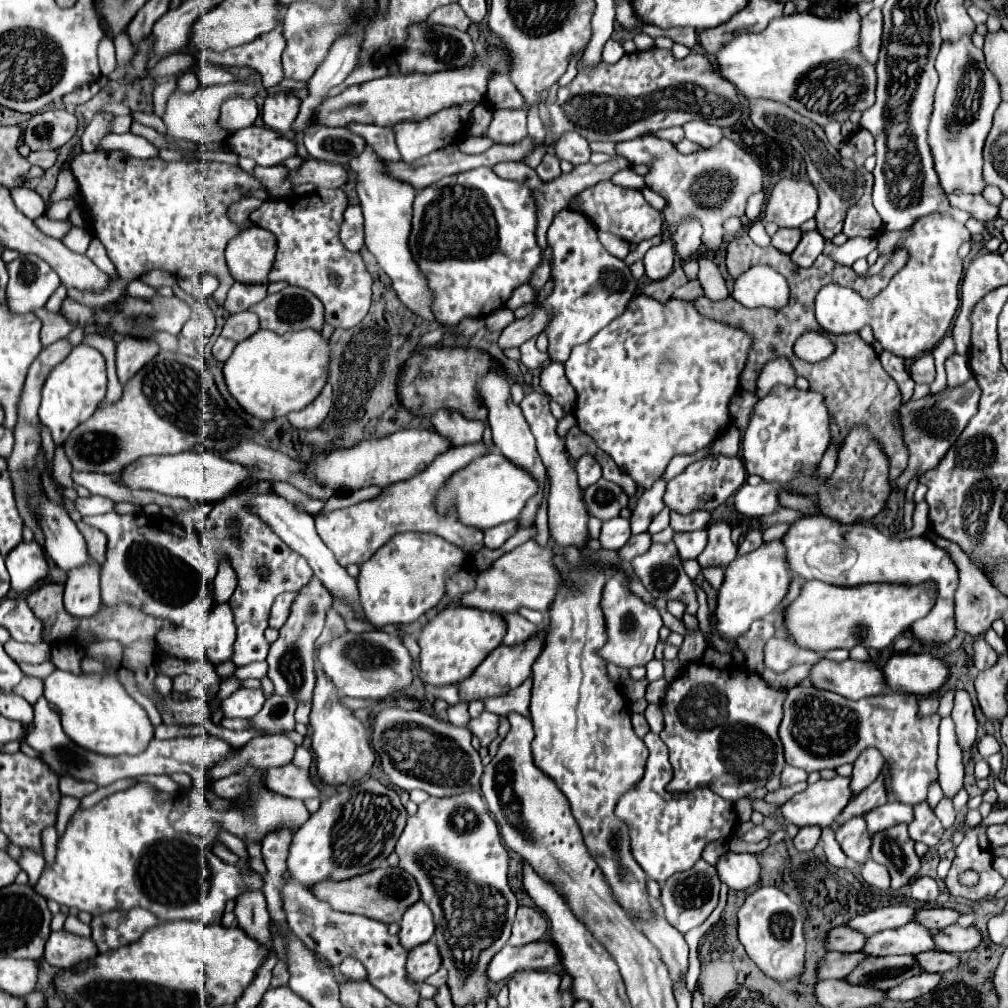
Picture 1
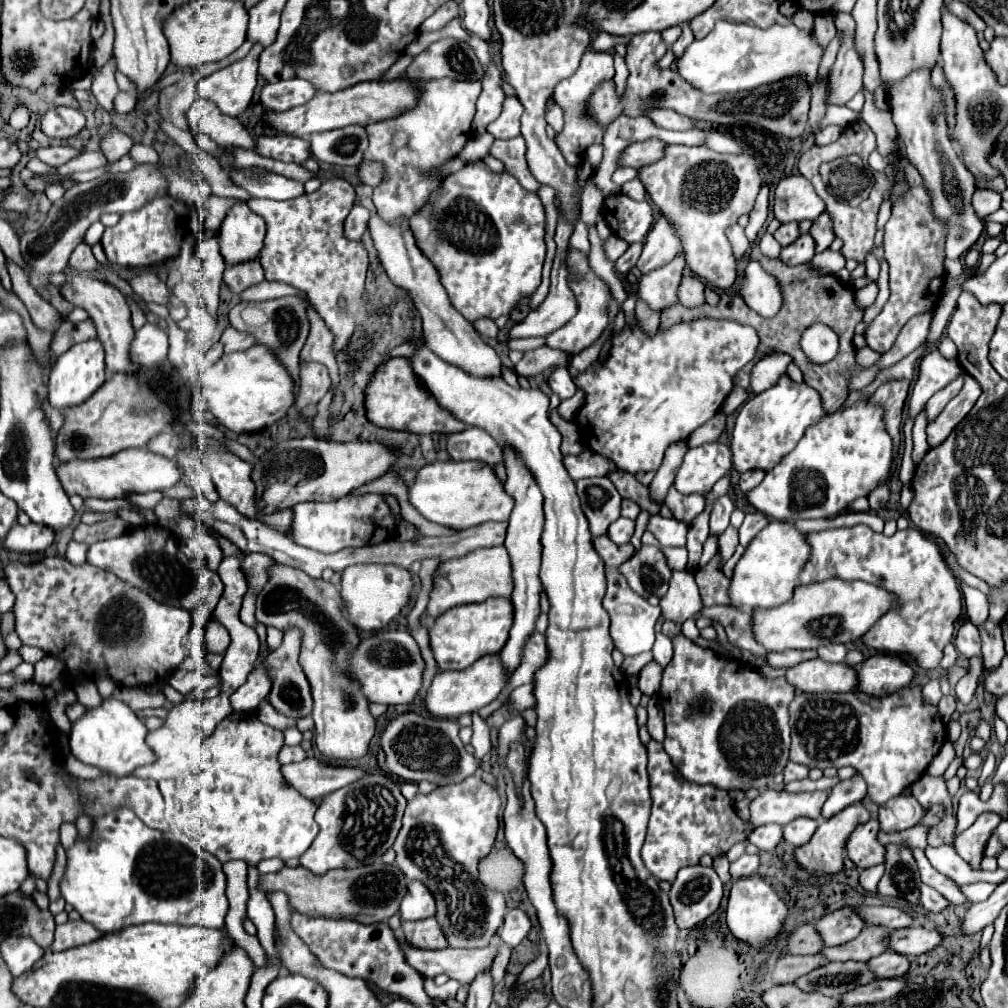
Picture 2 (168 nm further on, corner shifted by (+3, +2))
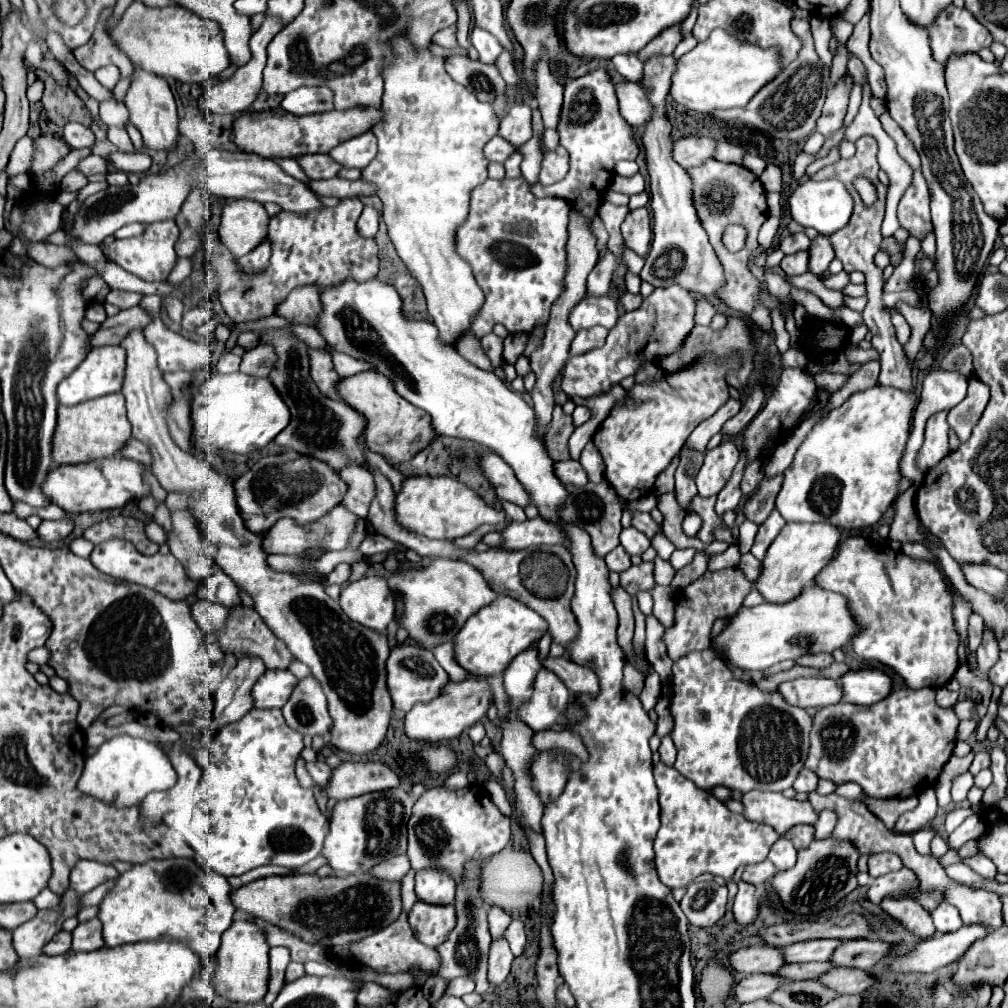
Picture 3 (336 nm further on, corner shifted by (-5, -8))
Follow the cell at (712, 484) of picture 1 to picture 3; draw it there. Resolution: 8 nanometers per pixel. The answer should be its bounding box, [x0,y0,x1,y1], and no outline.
[696,440,740,496]

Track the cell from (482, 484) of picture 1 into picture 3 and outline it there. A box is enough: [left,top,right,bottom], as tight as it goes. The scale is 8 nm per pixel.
[396,476,506,540]

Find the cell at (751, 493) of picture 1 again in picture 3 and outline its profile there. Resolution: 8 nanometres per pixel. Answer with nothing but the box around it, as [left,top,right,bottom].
[776,386,916,530]

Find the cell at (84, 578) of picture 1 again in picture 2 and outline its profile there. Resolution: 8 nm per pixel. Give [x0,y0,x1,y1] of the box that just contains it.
[66,540,88,564]

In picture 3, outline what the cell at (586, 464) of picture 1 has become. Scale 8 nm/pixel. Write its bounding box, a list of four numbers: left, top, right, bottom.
[556,460,588,486]

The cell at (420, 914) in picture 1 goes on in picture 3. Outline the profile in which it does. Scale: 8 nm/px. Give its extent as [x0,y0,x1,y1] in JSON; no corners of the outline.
[416,870,456,904]

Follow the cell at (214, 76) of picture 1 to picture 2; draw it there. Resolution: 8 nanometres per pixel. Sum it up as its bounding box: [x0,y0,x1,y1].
[198,42,262,116]

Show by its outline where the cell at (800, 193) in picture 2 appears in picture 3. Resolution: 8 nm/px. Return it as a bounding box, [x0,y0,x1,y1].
[788,180,852,236]

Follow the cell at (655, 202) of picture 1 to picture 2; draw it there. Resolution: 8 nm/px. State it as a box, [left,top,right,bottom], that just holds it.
[622,178,646,200]

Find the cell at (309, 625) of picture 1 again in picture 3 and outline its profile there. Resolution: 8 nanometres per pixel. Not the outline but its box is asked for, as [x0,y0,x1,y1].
[282,676,332,736]

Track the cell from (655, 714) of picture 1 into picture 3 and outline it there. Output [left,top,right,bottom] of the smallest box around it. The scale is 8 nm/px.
[658,736,676,766]

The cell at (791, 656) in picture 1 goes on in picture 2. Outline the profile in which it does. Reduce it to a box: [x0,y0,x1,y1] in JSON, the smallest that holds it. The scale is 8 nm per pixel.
[768,650,818,668]

